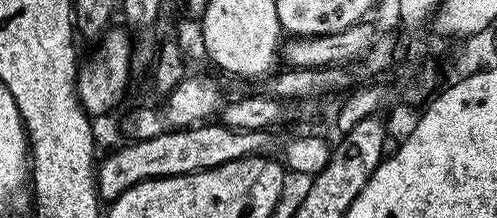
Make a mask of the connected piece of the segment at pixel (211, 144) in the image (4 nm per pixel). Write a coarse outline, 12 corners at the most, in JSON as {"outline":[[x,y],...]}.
{"outline":[[187,126],[99,163],[104,200],[277,152],[272,130]]}

